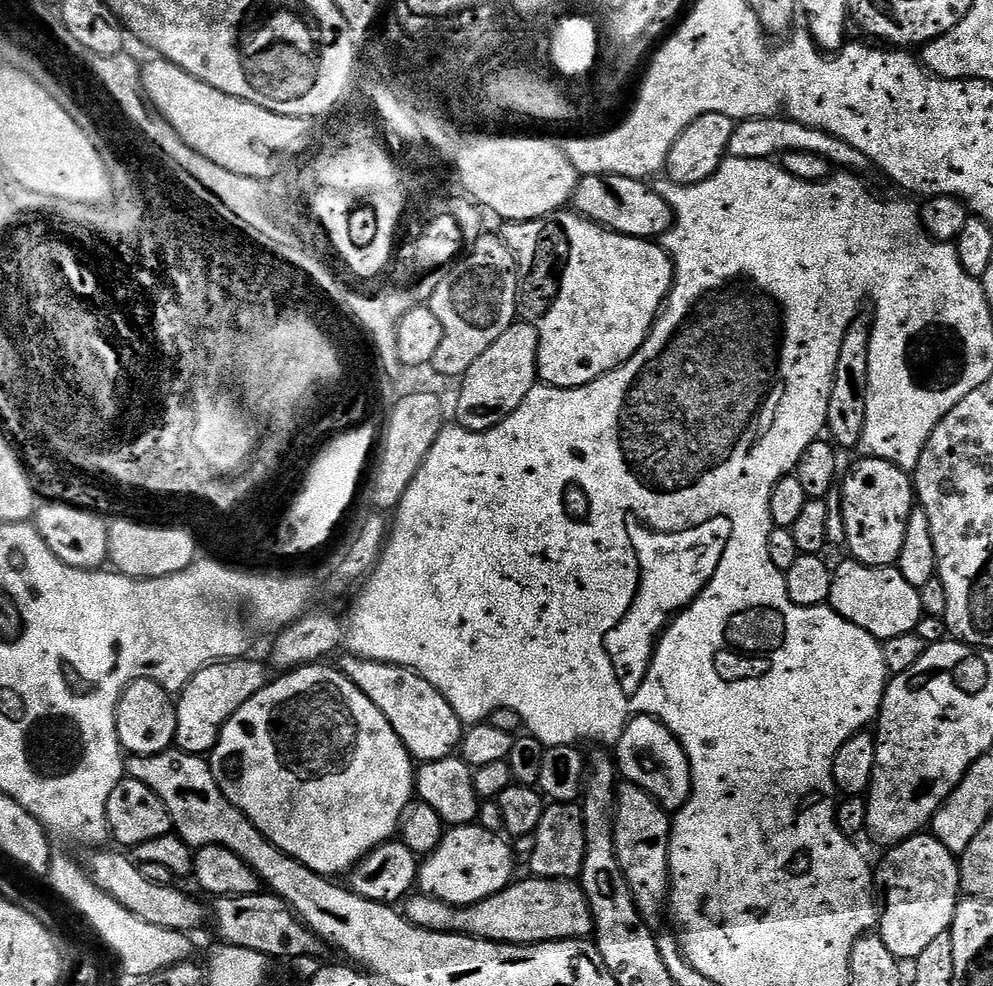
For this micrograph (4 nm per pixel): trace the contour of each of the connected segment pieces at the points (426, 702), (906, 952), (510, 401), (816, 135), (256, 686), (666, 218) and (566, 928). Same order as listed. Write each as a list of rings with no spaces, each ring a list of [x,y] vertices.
[[[351,654],[345,657],[344,661],[339,661],[340,671],[366,694],[366,698],[370,698],[370,702],[374,702],[374,706],[378,706],[378,710],[382,710],[382,714],[386,714],[386,722],[394,726],[394,734],[398,734],[413,761],[441,760],[459,749],[465,725],[460,723],[458,714],[454,714],[450,702],[446,702],[426,678],[397,664],[379,664]]]
[[[931,834],[912,836],[887,849],[884,861],[874,868],[874,891],[878,901],[878,934],[886,942],[886,950],[901,962],[915,962],[918,954],[938,934],[949,931],[954,922],[956,906],[961,899],[960,866],[957,853],[946,850]]]
[[[517,322],[511,324],[506,330],[506,334],[502,334],[502,338],[498,338],[498,342],[494,342],[494,346],[490,346],[490,350],[486,350],[486,354],[482,354],[482,358],[478,358],[478,362],[474,362],[474,366],[470,366],[470,370],[466,370],[460,384],[460,397],[456,400],[456,416],[460,427],[469,428],[471,432],[485,432],[490,430],[496,424],[503,422],[507,416],[514,414],[514,410],[518,410],[518,406],[526,398],[526,394],[530,394],[530,390],[538,383],[538,373],[536,371],[536,355],[538,354],[538,334],[534,330],[532,324]]]
[[[761,118],[742,120],[733,127],[730,134],[728,156],[734,160],[766,160],[779,157],[785,152],[809,152],[828,160],[829,165],[840,170],[861,170],[869,167],[868,159],[854,146],[834,138],[817,128],[807,128],[787,118]]]
[[[241,658],[206,664],[190,678],[190,682],[178,694],[176,700],[176,742],[175,747],[181,752],[195,756],[211,753],[218,742],[220,731],[226,721],[235,714],[258,690],[270,682],[269,669],[256,660]]]
[[[580,176],[571,203],[581,216],[609,228],[611,232],[621,232],[623,236],[660,238],[672,226],[672,208],[659,191],[655,192],[648,186],[643,180],[625,176]]]
[[[517,879],[498,894],[477,904],[463,906],[447,904],[433,896],[412,894],[407,897],[402,912],[411,924],[417,924],[420,928],[435,932],[455,932],[466,936],[475,936],[477,940],[493,940],[496,944],[545,944],[555,940],[582,940],[593,935],[594,925],[590,902],[586,902],[586,894],[576,880],[527,879]]]

